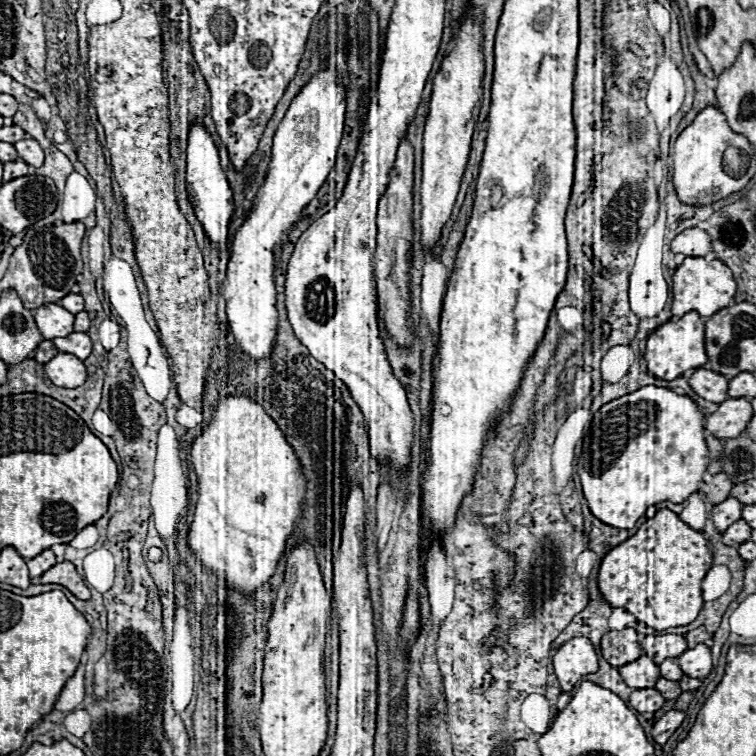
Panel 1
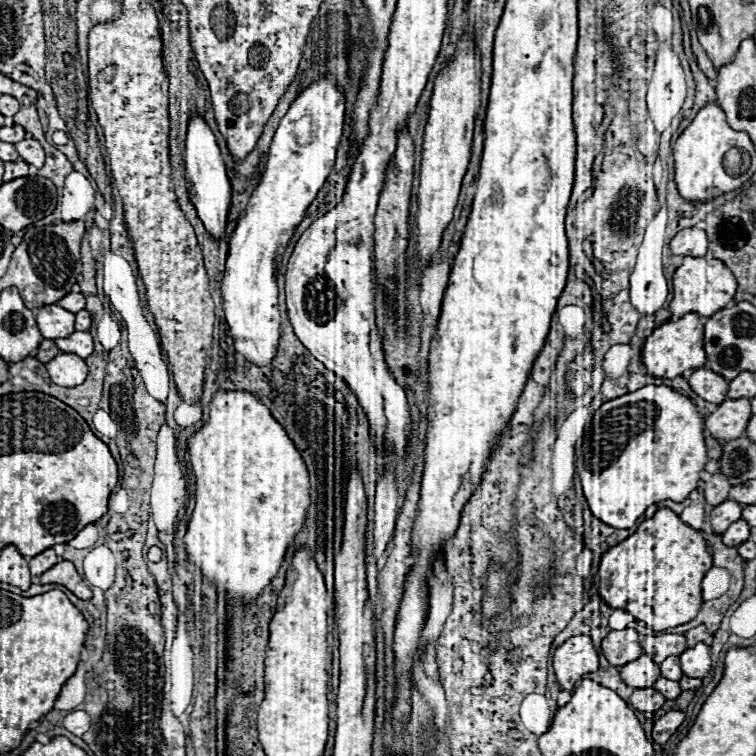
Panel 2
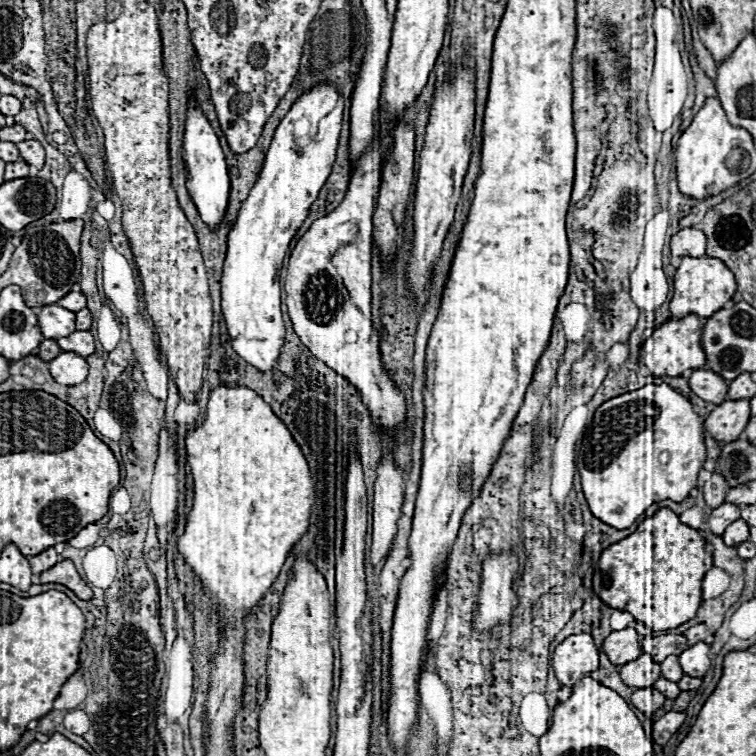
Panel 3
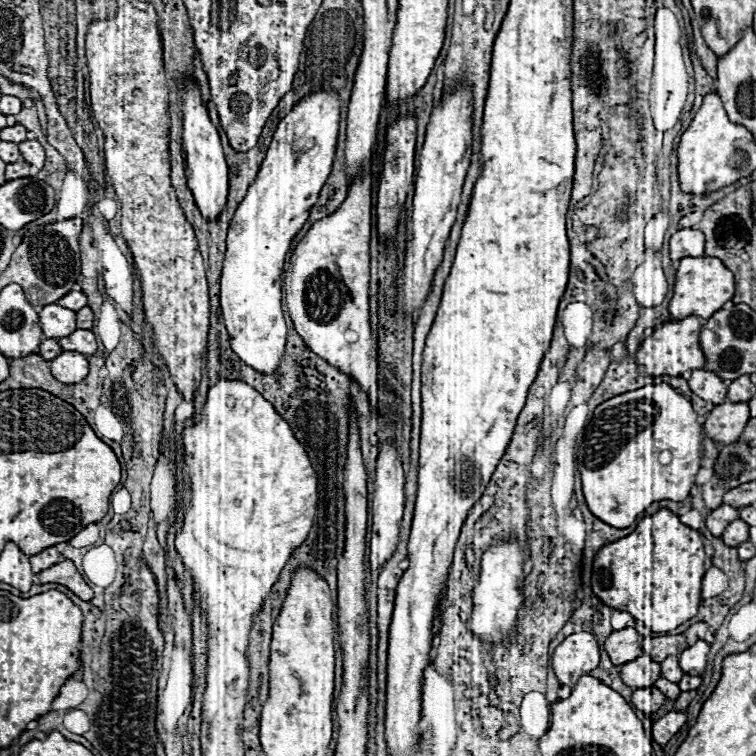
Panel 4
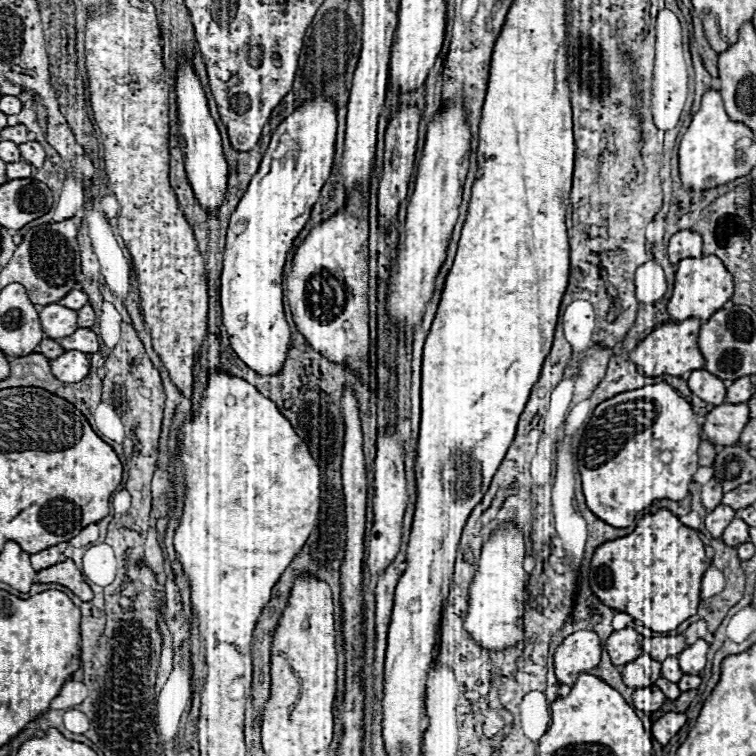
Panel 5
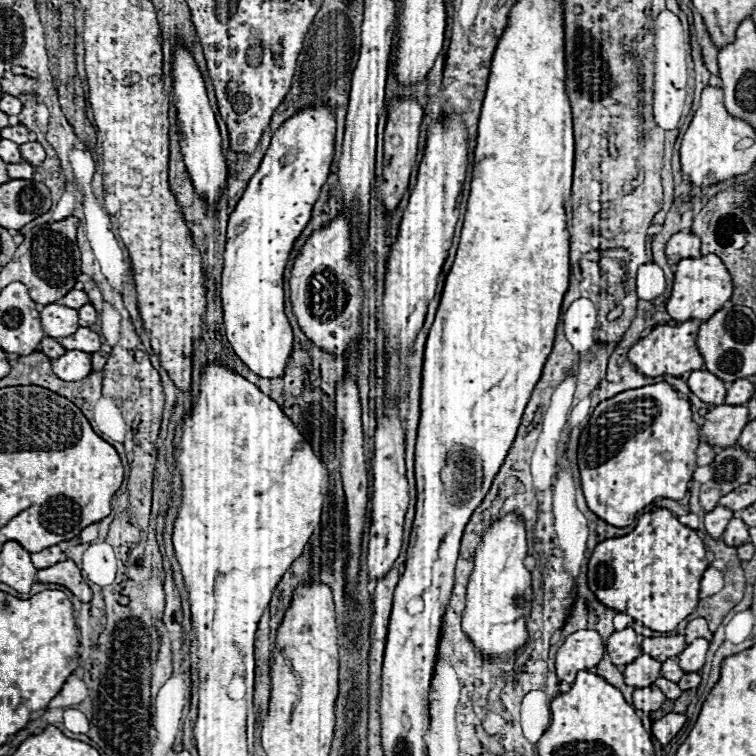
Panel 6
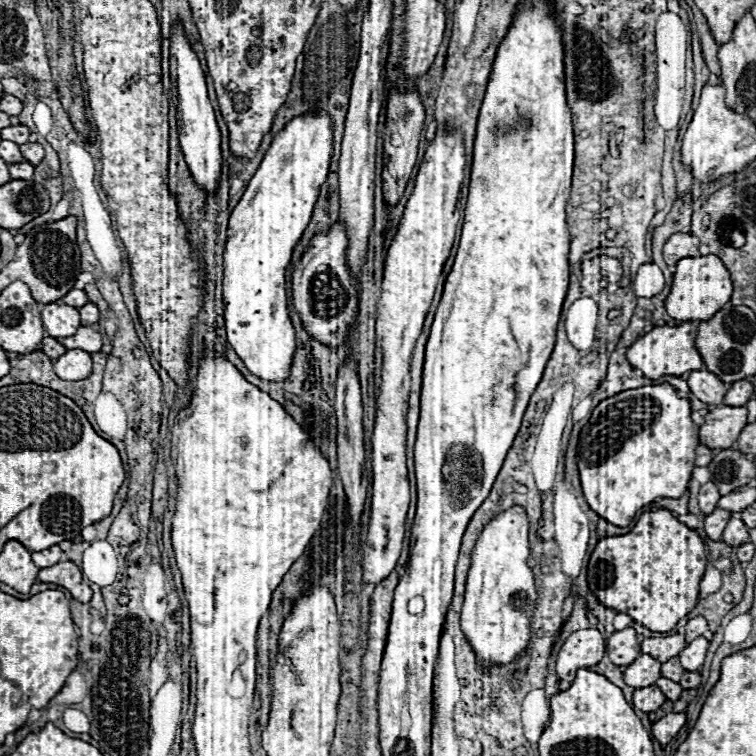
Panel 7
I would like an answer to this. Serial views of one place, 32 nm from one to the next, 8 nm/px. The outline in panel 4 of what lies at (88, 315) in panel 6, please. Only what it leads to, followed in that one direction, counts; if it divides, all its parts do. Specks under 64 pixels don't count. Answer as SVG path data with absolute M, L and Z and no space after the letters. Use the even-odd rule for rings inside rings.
M84 306L82 310L78 310L78 328L92 328L94 326L94 314L88 306Z

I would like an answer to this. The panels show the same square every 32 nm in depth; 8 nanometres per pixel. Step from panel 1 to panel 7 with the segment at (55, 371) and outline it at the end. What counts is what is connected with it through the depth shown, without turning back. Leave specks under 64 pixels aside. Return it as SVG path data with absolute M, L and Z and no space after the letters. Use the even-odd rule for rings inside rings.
M68 350L54 362L54 372L62 380L84 380L92 374L92 356L84 350Z

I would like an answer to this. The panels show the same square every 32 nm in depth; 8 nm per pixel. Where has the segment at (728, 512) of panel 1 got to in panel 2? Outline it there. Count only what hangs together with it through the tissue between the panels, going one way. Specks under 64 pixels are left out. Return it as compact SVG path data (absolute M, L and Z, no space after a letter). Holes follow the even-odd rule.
M726 500L722 502L720 506L716 506L710 514L710 524L712 524L712 530L716 534L722 534L724 528L728 528L728 524L732 524L732 520L738 520L740 518L740 512L742 512L742 506L732 502L732 500Z

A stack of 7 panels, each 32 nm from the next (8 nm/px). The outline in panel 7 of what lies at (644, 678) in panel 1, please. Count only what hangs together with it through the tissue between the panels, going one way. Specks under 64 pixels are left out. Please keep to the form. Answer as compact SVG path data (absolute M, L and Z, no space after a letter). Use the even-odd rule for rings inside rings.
M650 654L638 656L624 670L624 680L626 680L626 684L632 684L632 688L652 686L658 678L660 678L660 662L656 658L652 658Z

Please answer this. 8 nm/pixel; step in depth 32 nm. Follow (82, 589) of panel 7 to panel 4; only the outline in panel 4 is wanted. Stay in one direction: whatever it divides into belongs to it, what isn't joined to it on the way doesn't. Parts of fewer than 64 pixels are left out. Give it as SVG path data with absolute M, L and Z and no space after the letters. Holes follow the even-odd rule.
M64 560L64 562L58 562L54 564L52 568L48 570L42 570L38 572L38 580L42 584L48 584L48 582L56 582L56 584L62 584L66 588L70 588L78 598L82 600L92 600L92 588L84 582L84 578L80 576L80 572L76 570L74 562L72 560Z

